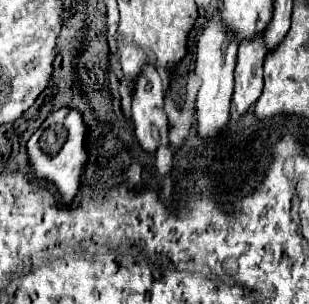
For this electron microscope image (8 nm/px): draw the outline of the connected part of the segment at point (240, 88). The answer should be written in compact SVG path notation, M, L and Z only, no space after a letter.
M261 36L239 44L237 68L235 68L235 92L233 104L239 114L245 114L261 96L263 90L263 40Z

